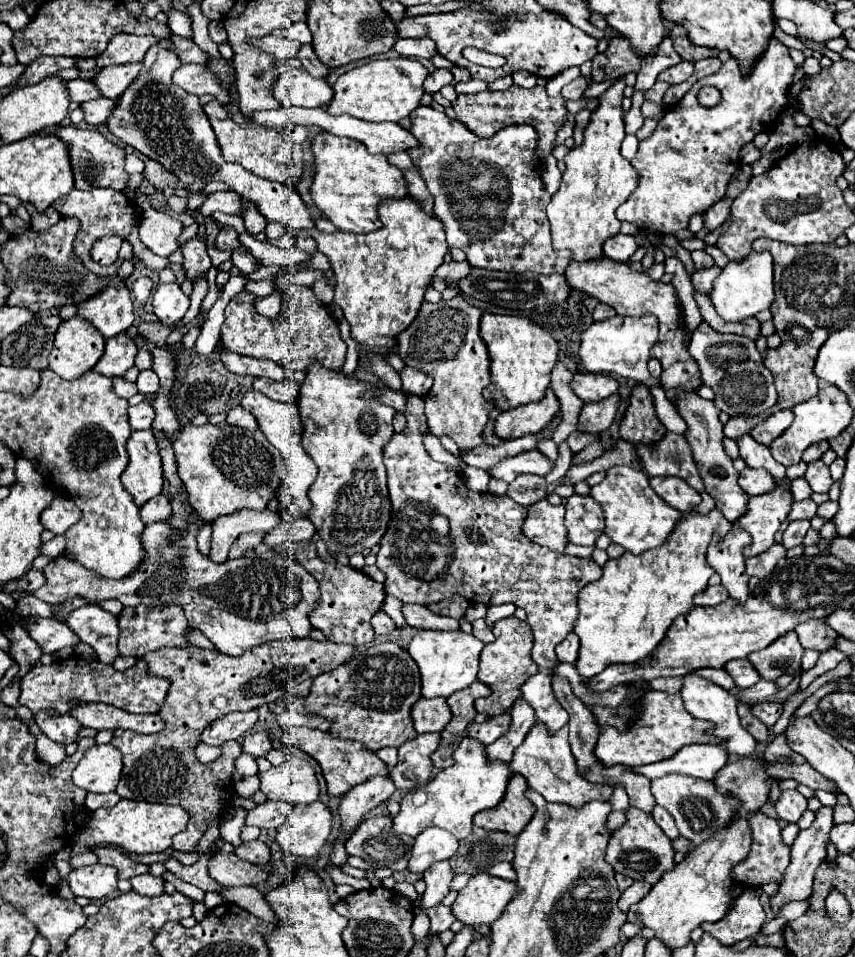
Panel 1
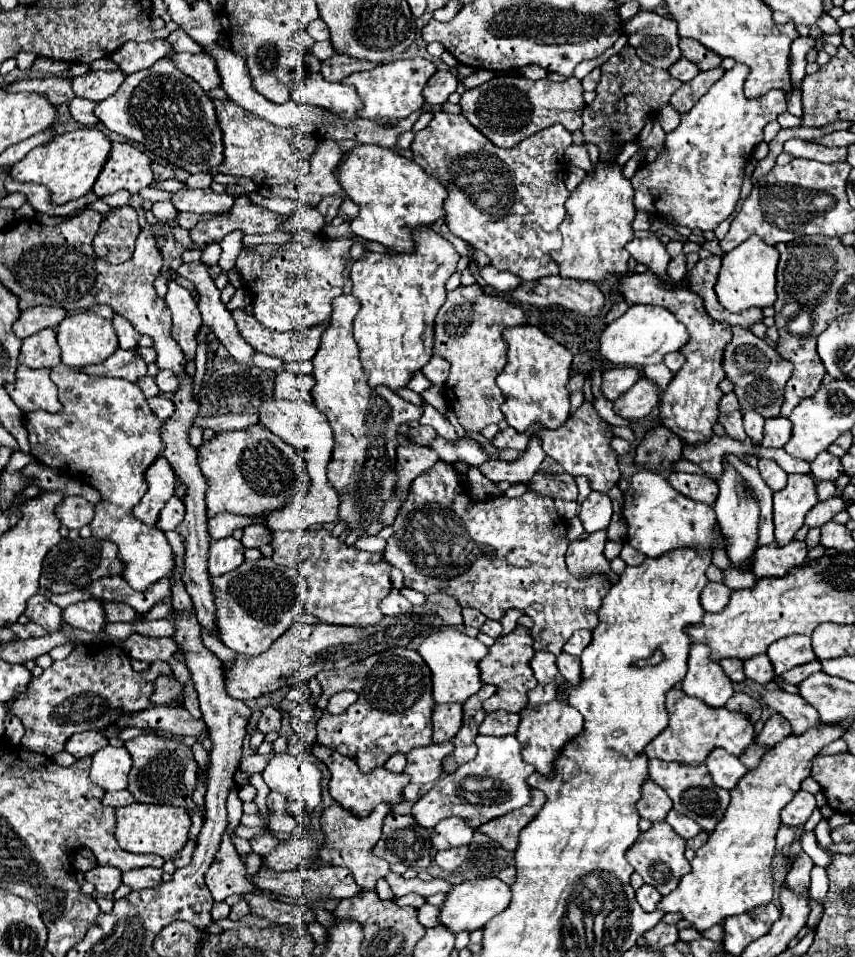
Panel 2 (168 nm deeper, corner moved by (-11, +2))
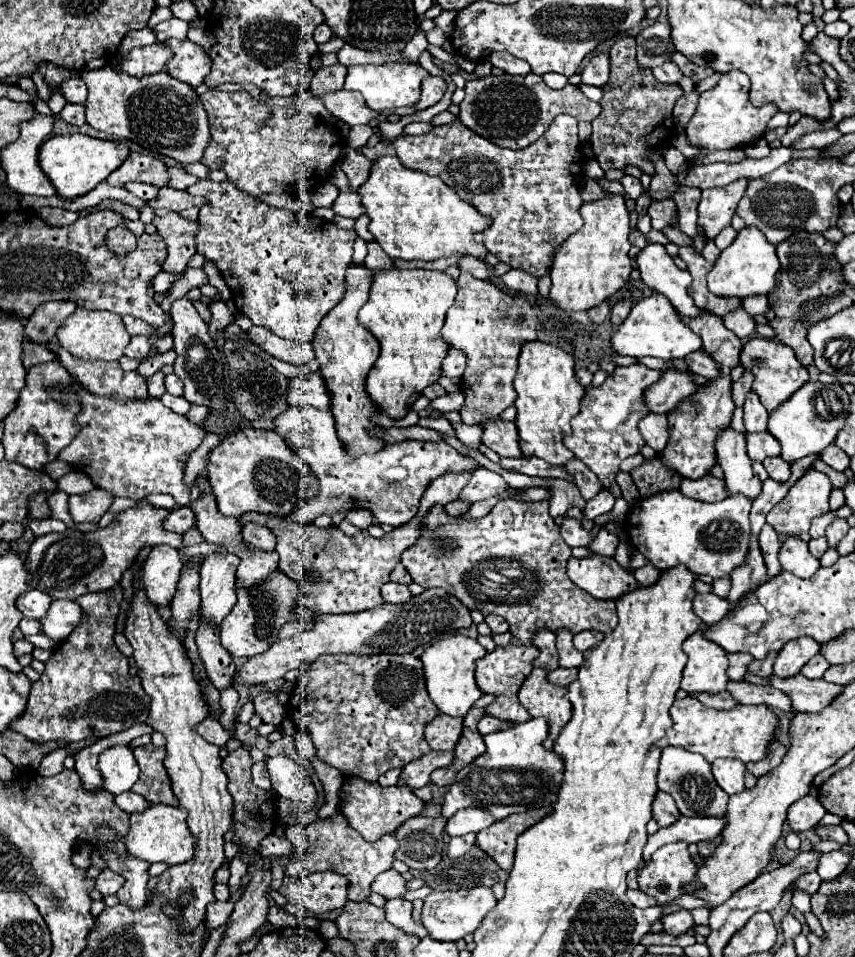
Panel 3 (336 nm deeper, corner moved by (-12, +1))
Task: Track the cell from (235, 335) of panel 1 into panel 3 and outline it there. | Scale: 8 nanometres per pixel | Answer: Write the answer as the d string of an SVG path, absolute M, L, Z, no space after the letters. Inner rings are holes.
M252 326L248 334L252 336L252 340L258 346L262 346L262 350L266 350L270 356L274 356L282 362L300 366L300 364L308 364L314 358L312 344L294 344L294 342L282 340L262 326Z

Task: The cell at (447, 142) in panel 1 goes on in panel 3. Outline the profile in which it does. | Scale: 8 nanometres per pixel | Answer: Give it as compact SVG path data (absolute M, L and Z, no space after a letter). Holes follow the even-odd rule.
M568 114L556 116L548 132L522 150L500 148L458 120L436 126L428 144L426 136L398 136L392 144L406 168L438 176L462 200L494 220L486 232L478 234L478 240L512 268L534 272L534 276L542 278L552 262L552 250L584 224L578 192L582 176L578 120Z

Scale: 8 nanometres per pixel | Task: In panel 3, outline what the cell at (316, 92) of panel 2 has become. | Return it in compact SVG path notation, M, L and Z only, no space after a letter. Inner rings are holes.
M338 90L338 92L330 92L330 96L322 96L322 100L324 106L330 110L330 114L346 122L348 126L368 124L372 118L378 118L378 112L366 108L366 102L358 92Z

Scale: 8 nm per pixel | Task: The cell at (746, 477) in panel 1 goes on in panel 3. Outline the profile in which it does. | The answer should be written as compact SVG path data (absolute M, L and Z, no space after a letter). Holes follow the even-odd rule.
M776 456L776 458L766 458L762 464L764 464L764 468L768 470L768 474L770 474L772 480L776 480L776 482L786 482L786 480L790 478L790 464L784 462L780 456Z

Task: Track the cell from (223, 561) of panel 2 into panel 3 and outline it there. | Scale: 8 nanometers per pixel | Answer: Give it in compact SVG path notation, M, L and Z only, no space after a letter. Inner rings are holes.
M212 554L202 564L200 580L200 614L214 626L228 616L236 604L236 580L234 572L238 566L236 556Z

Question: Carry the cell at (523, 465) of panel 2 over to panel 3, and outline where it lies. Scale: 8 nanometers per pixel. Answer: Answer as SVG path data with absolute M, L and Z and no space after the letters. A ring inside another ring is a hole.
M480 466L474 472L474 476L470 478L470 482L462 488L458 498L468 502L468 504L474 504L474 502L480 502L480 500L486 500L486 498L500 496L506 490L506 486L506 482L500 474Z

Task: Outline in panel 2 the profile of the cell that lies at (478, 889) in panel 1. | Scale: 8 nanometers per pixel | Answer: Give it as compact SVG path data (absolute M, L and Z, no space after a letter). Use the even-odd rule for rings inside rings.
M497 877L465 881L465 883L457 885L453 891L447 893L447 901L441 907L441 917L439 919L441 919L441 925L449 927L455 933L473 931L477 927L483 927L489 919L493 919L501 911L505 911L509 901L511 901L511 887Z

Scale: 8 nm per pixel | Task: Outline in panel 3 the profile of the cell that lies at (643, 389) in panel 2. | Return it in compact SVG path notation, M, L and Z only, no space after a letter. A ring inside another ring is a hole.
M668 370L662 374L662 380L658 384L652 384L646 390L646 404L652 412L668 414L674 410L682 400L690 398L698 390L696 382L688 374L680 374L674 370Z

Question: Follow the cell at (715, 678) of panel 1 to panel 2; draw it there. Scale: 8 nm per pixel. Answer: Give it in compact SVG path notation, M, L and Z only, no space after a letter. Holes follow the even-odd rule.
M725 659L719 663L723 667L723 671L727 673L727 677L733 681L733 683L739 683L739 681L745 681L745 673L743 673L743 661L741 659Z

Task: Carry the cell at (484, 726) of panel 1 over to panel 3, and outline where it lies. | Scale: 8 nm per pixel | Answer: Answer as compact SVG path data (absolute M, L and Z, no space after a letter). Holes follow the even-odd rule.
M486 714L486 716L480 720L478 730L480 730L482 736L486 736L486 734L492 734L492 732L500 732L500 730L504 730L504 728L510 728L510 726L512 726L510 722L502 722L502 720Z

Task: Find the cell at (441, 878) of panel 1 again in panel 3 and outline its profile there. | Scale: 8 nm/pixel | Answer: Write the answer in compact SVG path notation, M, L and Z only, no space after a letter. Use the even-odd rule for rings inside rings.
M466 834L466 836L452 838L450 844L448 844L448 856L458 858L458 856L466 854L474 842L476 842L476 834Z

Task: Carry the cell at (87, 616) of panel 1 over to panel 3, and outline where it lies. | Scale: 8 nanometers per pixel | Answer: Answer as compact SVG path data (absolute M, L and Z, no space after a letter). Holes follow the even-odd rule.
M52 600L46 616L42 618L42 632L54 640L62 642L70 636L70 632L80 624L82 610L76 602L70 600Z

